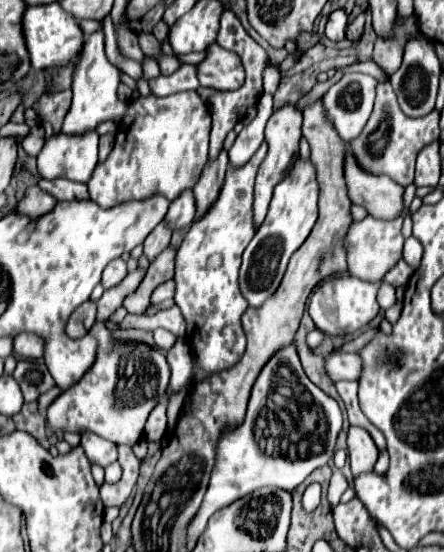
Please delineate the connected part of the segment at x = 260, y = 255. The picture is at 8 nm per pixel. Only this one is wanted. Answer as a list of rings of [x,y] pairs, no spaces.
[[[296,159],[288,175],[276,185],[274,197],[270,201],[268,215],[258,227],[254,239],[242,255],[240,267],[240,291],[250,307],[260,307],[280,285],[288,259],[306,241],[314,223],[318,219],[318,183],[316,169],[310,159]]]

